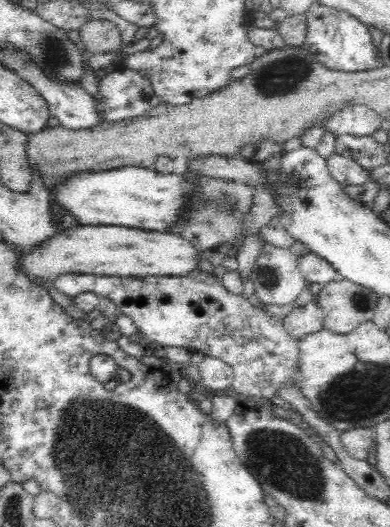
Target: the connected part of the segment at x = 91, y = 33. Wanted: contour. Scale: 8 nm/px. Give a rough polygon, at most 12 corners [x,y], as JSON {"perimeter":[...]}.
{"perimeter":[[93,19],[78,31],[90,56],[122,48],[113,21]]}

